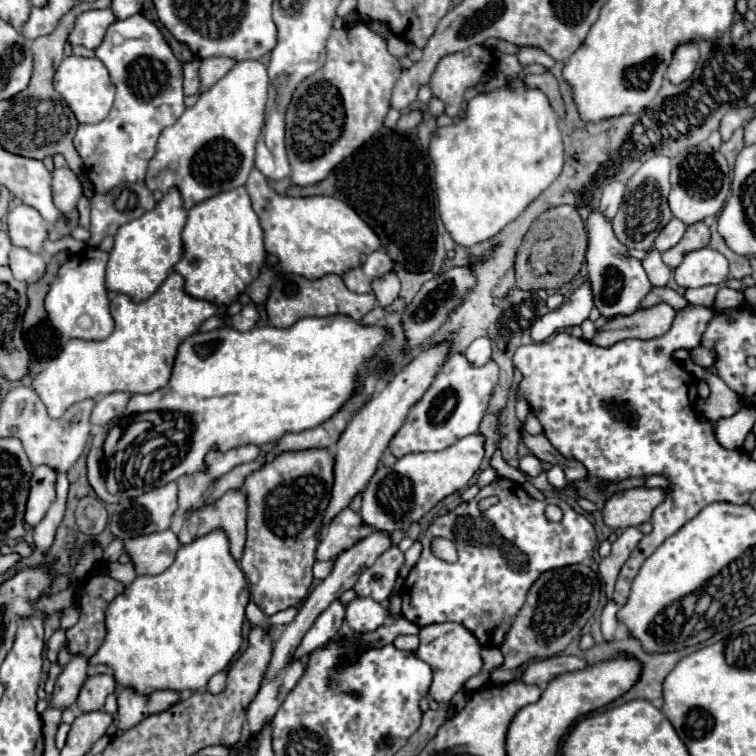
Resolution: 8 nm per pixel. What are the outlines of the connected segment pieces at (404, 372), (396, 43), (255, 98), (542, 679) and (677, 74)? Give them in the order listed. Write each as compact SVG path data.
M450 340L438 342L438 344L428 346L426 350L422 350L418 356L414 356L410 360L410 364L406 364L386 384L386 388L380 394L376 394L374 398L370 398L370 402L366 402L352 416L352 420L348 422L348 426L342 432L340 440L336 442L336 452L334 452L334 486L332 486L332 498L330 498L330 504L326 508L322 526L328 526L338 512L342 512L344 508L350 506L350 502L354 500L356 494L362 494L366 490L370 478L374 476L374 472L378 468L378 462L382 458L382 452L388 448L392 436L404 424L410 408L430 388L430 384L434 382L434 378L442 370L442 366L444 366L450 350L452 350L452 342Z
M390 36L388 38L388 52L392 56L396 56L396 58L404 56L406 54L406 42L402 38L398 38L398 36Z
M242 60L238 62L224 78L220 78L214 86L204 90L198 96L198 102L190 106L178 120L172 124L164 134L158 138L158 148L154 158L148 164L146 172L146 188L150 192L170 192L170 188L178 188L182 194L184 210L190 210L192 206L214 198L220 192L234 190L238 186L244 186L248 180L250 170L254 168L254 146L260 136L262 124L264 124L264 106L268 96L268 74L266 66L258 60Z
M554 656L548 660L540 660L540 662L532 662L522 676L522 682L528 684L546 684L552 678L564 674L564 672L576 672L576 670L584 670L588 668L588 662L582 656Z
M696 40L680 44L674 50L674 56L672 56L672 62L668 66L666 78L670 82L684 82L686 78L692 76L696 64L698 64L698 58L700 58L700 54L698 54L698 42Z

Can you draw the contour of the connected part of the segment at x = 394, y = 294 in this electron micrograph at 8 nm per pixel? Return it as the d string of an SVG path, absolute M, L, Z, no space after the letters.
M388 272L386 276L374 280L372 284L372 290L374 290L374 296L378 300L378 304L382 308L390 306L396 298L398 298L398 292L400 292L400 280L394 272Z

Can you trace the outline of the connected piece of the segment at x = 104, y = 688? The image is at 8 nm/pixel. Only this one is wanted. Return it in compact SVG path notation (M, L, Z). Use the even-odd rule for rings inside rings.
M96 674L96 676L88 676L82 690L80 690L80 696L78 696L78 702L76 706L82 710L82 712L94 712L94 710L102 710L104 708L104 702L106 702L106 696L110 692L116 690L116 682L110 674Z

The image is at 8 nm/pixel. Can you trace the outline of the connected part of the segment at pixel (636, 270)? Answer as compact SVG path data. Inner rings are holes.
M592 212L588 220L588 278L592 282L594 292L594 306L600 310L602 316L616 316L616 314L632 314L638 310L640 300L652 290L652 284L644 272L642 262L636 258L626 256L626 246L618 242L612 234L612 224L600 214Z

